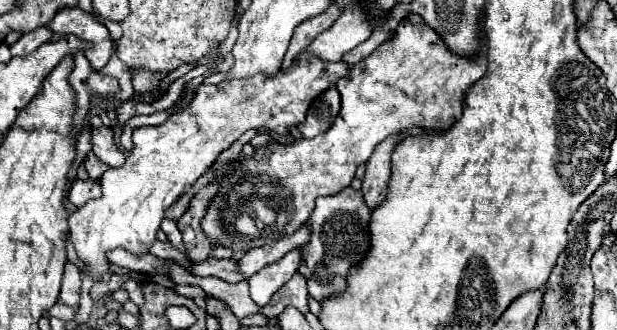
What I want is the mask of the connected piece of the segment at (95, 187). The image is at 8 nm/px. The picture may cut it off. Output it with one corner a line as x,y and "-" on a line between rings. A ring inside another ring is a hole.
77,179
69,191
69,201
75,205
75,207
83,207
87,201
95,199
95,197
101,197
101,189
99,189
99,183
89,179
89,181
81,181

